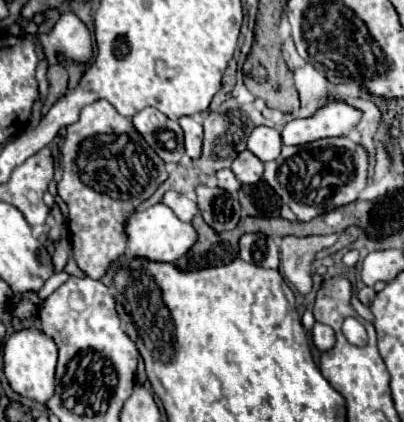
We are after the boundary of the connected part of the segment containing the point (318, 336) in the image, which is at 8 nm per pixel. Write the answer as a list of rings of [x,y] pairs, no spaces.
[[[316,323],[314,329],[312,329],[312,341],[314,345],[320,349],[320,351],[328,351],[334,347],[336,343],[336,335],[334,335],[334,329],[324,325],[324,323]]]

